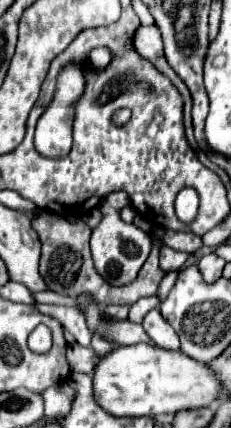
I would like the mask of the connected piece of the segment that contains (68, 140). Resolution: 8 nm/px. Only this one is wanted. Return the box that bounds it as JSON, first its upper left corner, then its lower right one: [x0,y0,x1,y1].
[34,65,84,157]

